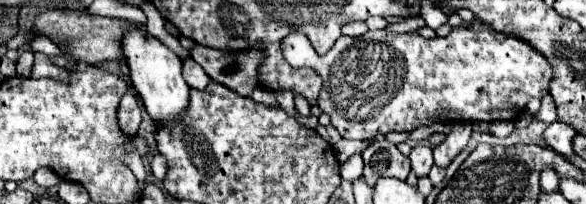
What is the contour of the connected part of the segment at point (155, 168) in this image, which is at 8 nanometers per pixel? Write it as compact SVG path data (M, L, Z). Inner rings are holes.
M156 153L156 155L152 155L150 167L152 167L152 175L162 181L164 175L166 175L166 159L164 159L160 153Z

